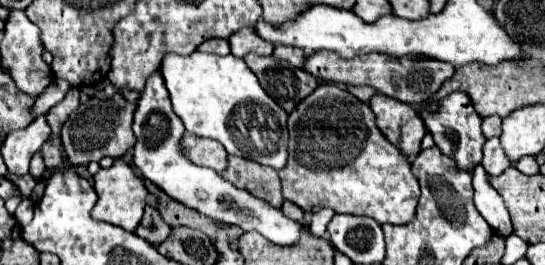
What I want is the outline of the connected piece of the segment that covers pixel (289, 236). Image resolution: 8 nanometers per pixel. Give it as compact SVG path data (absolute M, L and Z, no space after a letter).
M153 73L147 79L145 89L141 91L133 121L133 133L137 137L137 143L133 147L133 165L143 173L145 179L157 185L167 197L215 221L237 225L243 231L257 231L265 235L271 243L277 245L297 243L303 229L301 223L285 217L281 209L271 207L265 199L251 195L247 189L237 189L233 183L223 179L221 173L207 167L199 167L187 159L181 145L185 125L181 119L177 119L169 103L169 93L165 91L159 73Z

